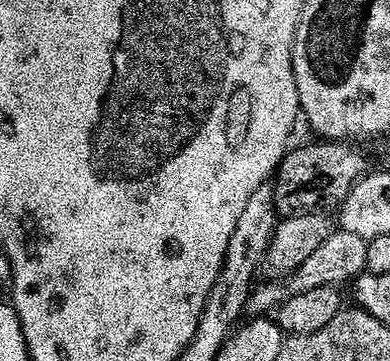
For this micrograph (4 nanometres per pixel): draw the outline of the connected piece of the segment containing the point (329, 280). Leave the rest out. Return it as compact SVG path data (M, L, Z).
M342 229L334 230L332 237L323 245L319 245L307 265L303 265L294 275L288 276L289 289L285 288L281 281L269 281L266 287L258 286L249 296L248 314L253 317L265 317L276 312L282 303L286 303L290 295L298 295L309 288L337 287L348 281L356 280L357 276L365 271L367 265L367 249L369 244L363 237L359 237L350 231Z

